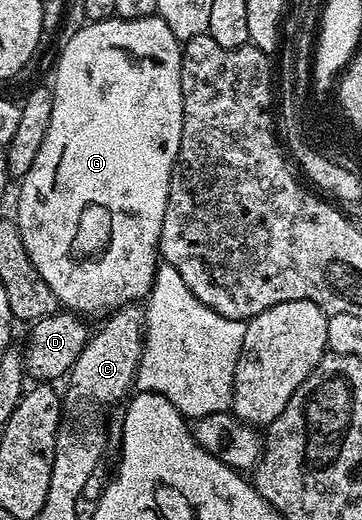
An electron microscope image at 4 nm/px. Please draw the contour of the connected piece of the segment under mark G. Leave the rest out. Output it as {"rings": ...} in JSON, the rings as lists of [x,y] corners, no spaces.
{"rings":[[[143,16],[137,20],[93,20],[85,23],[78,34],[65,39],[64,49],[58,52],[54,64],[56,81],[50,84],[52,89],[52,113],[50,114],[50,130],[46,130],[46,138],[42,138],[42,150],[38,150],[38,158],[34,158],[34,166],[19,181],[18,195],[24,199],[24,208],[32,204],[32,200],[60,200],[60,204],[36,204],[36,208],[52,208],[52,264],[48,264],[48,272],[42,274],[54,290],[57,301],[67,311],[92,316],[95,312],[111,314],[126,304],[143,301],[152,291],[152,283],[156,278],[158,257],[160,256],[160,235],[164,225],[164,215],[168,205],[168,191],[172,185],[172,174],[178,163],[180,143],[182,142],[182,126],[184,125],[184,103],[182,102],[182,51],[181,41],[166,26],[159,16]]]}

